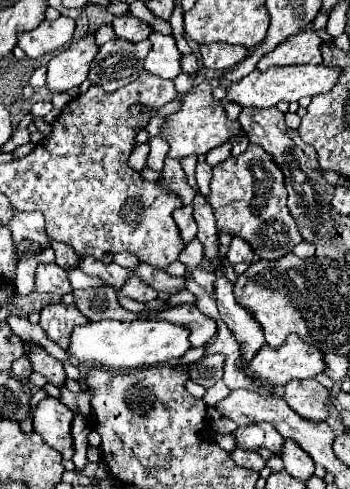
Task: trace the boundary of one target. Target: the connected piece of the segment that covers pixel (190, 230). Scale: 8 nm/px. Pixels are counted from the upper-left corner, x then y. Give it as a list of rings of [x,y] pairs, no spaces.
[[[180,207],[178,211],[172,213],[178,229],[180,229],[180,237],[184,241],[184,245],[188,245],[194,237],[196,237],[196,221],[192,217],[192,207]]]

